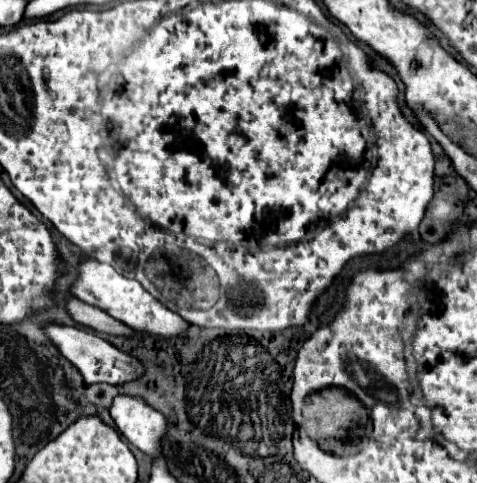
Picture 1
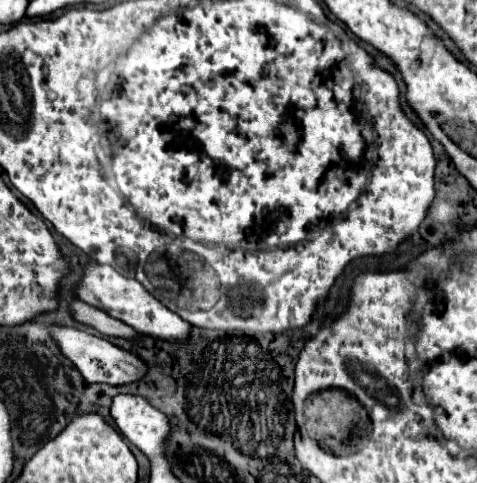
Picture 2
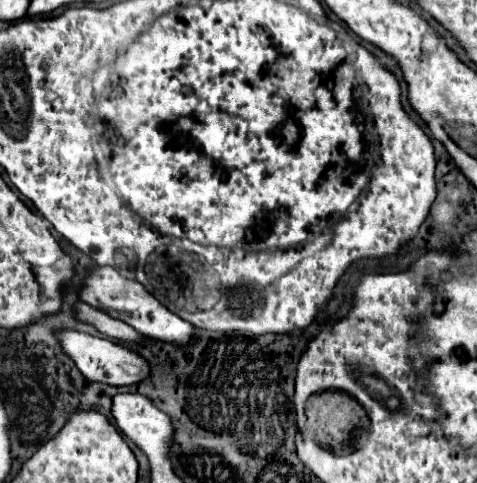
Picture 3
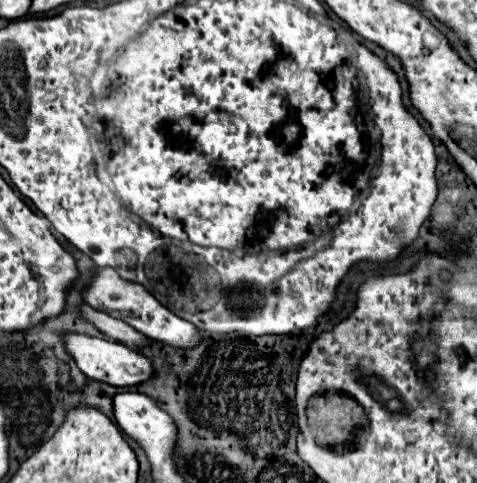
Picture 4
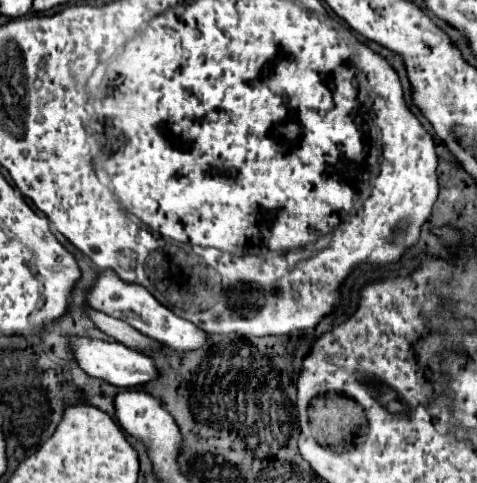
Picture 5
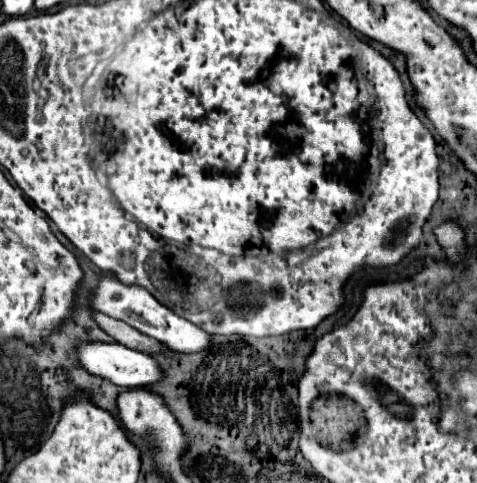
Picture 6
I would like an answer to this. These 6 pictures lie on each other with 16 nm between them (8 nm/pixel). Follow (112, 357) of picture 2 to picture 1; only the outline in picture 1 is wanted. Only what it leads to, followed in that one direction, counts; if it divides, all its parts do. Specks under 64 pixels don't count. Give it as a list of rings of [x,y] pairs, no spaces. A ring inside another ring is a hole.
[[[50,324],[46,332],[48,332],[48,338],[58,346],[62,356],[68,358],[80,370],[80,374],[88,384],[94,384],[94,382],[124,384],[124,382],[138,380],[144,374],[144,364],[138,358],[134,358],[128,352],[122,352],[120,348],[116,348],[114,344],[110,344],[108,340],[96,334],[90,334],[74,326],[60,326],[60,324]]]

